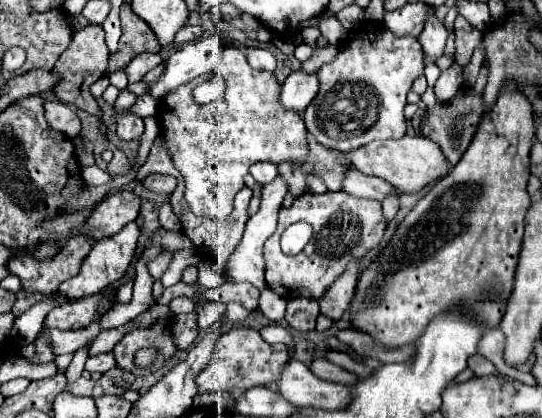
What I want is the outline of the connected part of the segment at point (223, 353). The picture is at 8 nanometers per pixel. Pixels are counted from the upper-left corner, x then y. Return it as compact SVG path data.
M240 327L230 329L220 335L216 345L216 355L210 363L210 367L204 369L202 375L198 375L196 383L200 387L200 393L224 393L232 391L232 395L240 395L240 391L246 391L248 387L274 383L280 377L280 367L288 361L288 349L286 345L270 345L266 343L256 329Z

